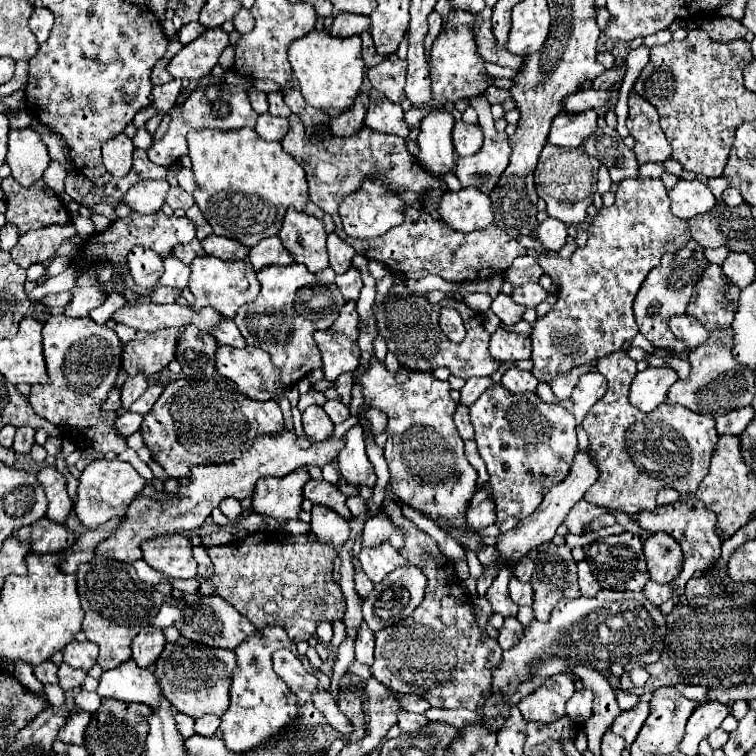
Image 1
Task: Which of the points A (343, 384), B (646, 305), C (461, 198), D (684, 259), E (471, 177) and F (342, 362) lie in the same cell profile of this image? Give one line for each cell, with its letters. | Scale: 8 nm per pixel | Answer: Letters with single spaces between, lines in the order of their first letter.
A
B D
C
E
F

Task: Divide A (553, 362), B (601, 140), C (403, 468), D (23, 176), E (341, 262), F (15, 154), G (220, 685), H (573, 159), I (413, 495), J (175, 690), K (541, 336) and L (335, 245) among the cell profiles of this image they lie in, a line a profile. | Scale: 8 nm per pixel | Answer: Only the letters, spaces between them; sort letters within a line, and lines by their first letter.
A K
B
C I
D F
E L
G J
H

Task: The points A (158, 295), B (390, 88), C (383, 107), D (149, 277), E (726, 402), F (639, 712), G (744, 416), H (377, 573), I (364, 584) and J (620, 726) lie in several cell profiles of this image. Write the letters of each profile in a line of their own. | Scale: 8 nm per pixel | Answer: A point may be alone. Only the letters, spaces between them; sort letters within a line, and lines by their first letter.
A
B
C
D
E
F J
G
H
I

